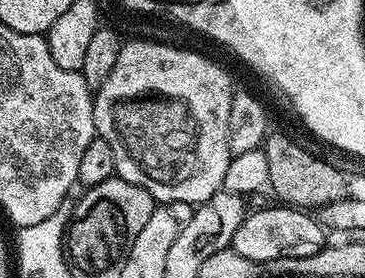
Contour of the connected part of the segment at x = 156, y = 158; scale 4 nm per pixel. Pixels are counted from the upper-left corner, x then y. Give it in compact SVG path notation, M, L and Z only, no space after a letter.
M126 40L111 75L107 75L93 98L97 136L111 143L111 151L115 151L116 176L143 187L157 203L178 201L196 207L220 193L231 156L229 112L234 92L228 71L193 49L180 49L161 41Z

